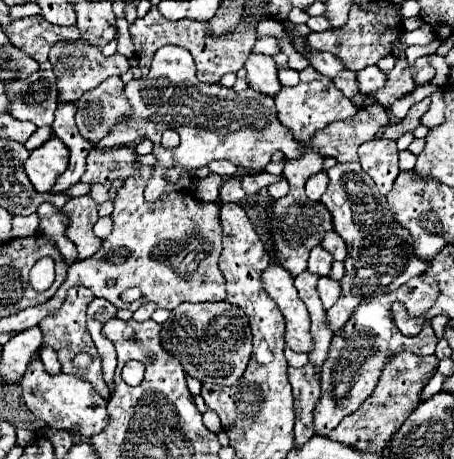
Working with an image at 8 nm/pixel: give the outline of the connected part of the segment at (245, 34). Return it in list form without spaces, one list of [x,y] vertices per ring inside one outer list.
[[[153,6],[145,18],[137,18],[131,26],[129,32],[135,47],[135,53],[139,58],[139,68],[141,69],[141,80],[144,80],[149,73],[149,64],[152,62],[154,53],[163,46],[176,45],[189,50],[193,54],[193,60],[197,64],[197,78],[201,82],[219,82],[223,74],[227,72],[237,72],[243,68],[243,62],[247,54],[251,54],[253,44],[257,40],[257,20],[245,20],[251,18],[251,12],[243,8],[241,22],[225,36],[213,36],[209,32],[207,22],[195,22],[195,20],[179,20],[171,22],[167,20],[157,6]]]

